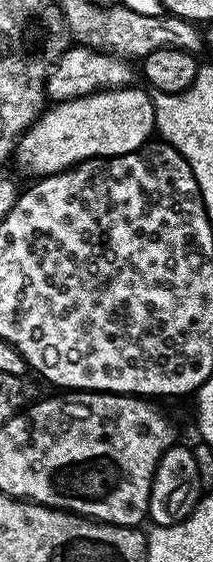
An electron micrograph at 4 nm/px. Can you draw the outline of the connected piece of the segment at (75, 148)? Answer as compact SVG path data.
M102 89L88 94L87 97L52 105L51 111L48 109L40 113L38 119L31 123L31 129L21 135L17 143L17 158L19 154L24 168L32 170L35 176L43 176L48 172L70 170L73 164L86 162L89 156L128 154L142 147L145 140L152 137L150 134L153 134L153 98L146 89L135 89Z

